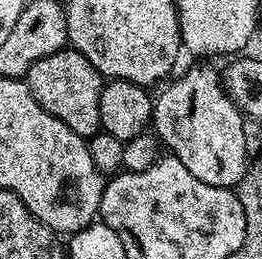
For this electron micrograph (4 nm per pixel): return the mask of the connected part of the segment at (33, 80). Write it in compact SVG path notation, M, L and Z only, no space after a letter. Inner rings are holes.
M68 46L59 52L49 54L49 58L41 58L27 71L26 77L29 90L53 118L61 118L73 134L84 138L97 135L102 129L100 101L105 85L105 77L98 72L80 52Z

